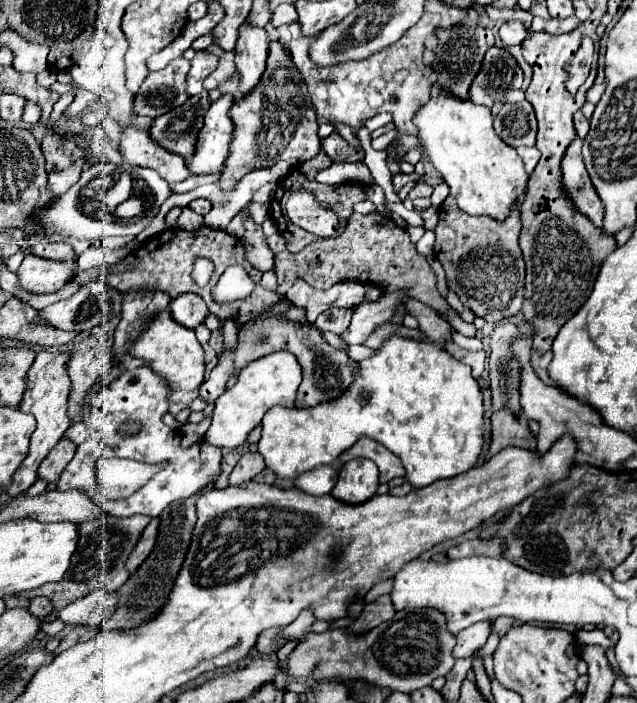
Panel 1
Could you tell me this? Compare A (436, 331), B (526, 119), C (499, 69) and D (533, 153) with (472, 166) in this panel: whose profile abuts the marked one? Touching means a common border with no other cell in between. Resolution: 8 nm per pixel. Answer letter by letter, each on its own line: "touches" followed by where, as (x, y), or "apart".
A: apart
B: touches (500, 136)
C: touches (479, 104)
D: touches (522, 161)

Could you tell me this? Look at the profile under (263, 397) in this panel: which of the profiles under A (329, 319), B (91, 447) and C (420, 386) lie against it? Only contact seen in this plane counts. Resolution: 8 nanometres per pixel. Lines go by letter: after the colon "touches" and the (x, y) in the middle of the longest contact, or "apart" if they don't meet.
A: apart
B: touches (215, 446)
C: touches (275, 406)

